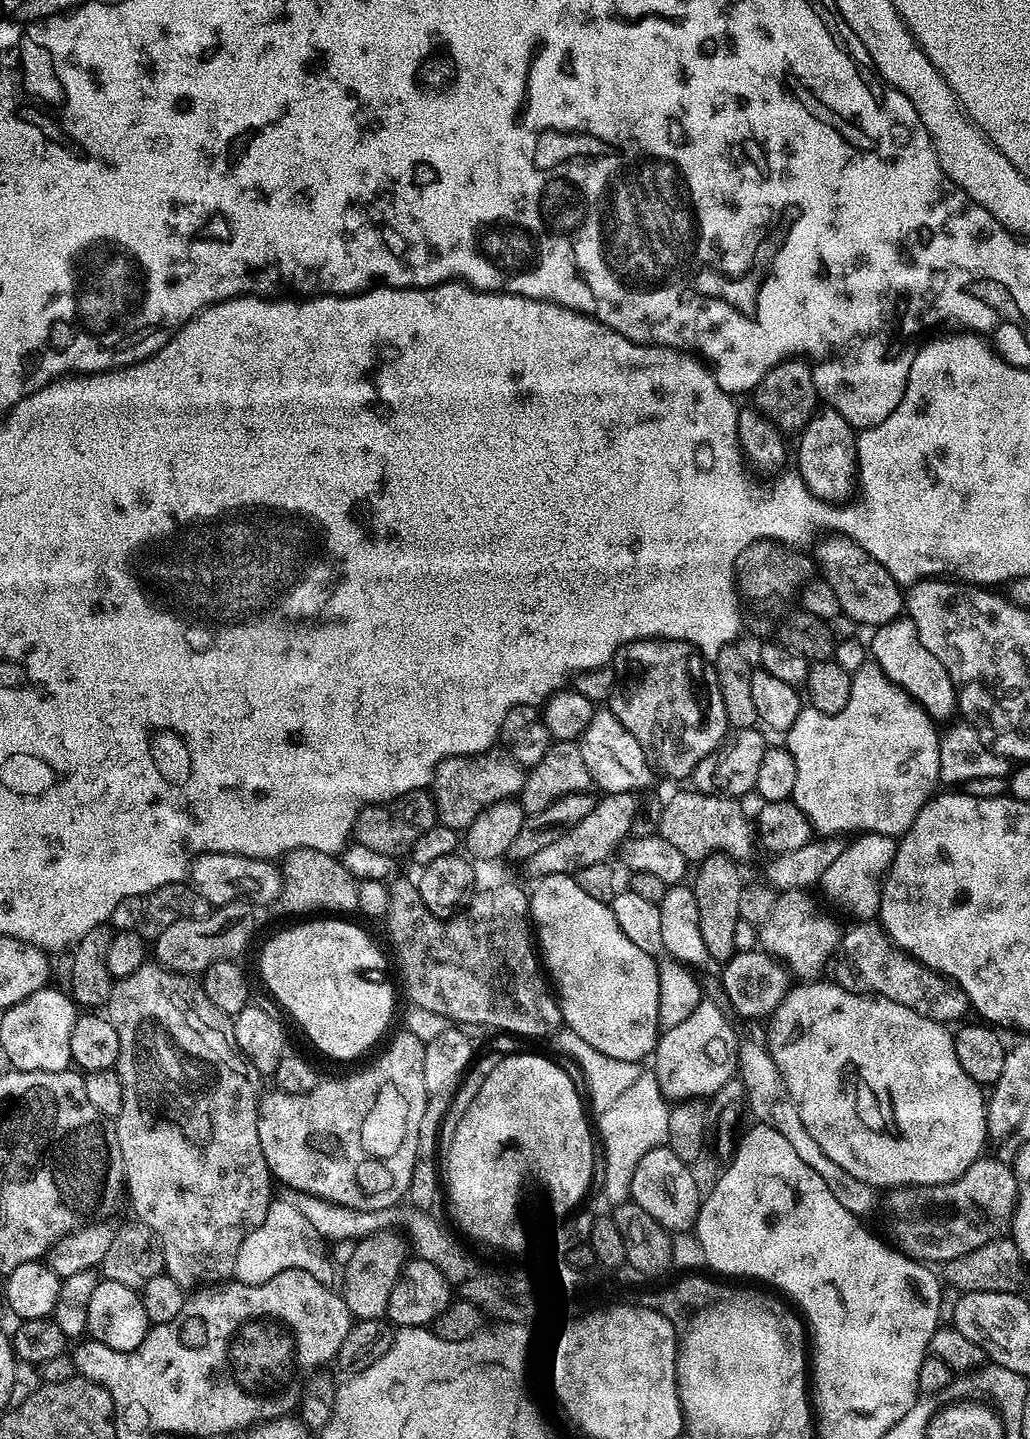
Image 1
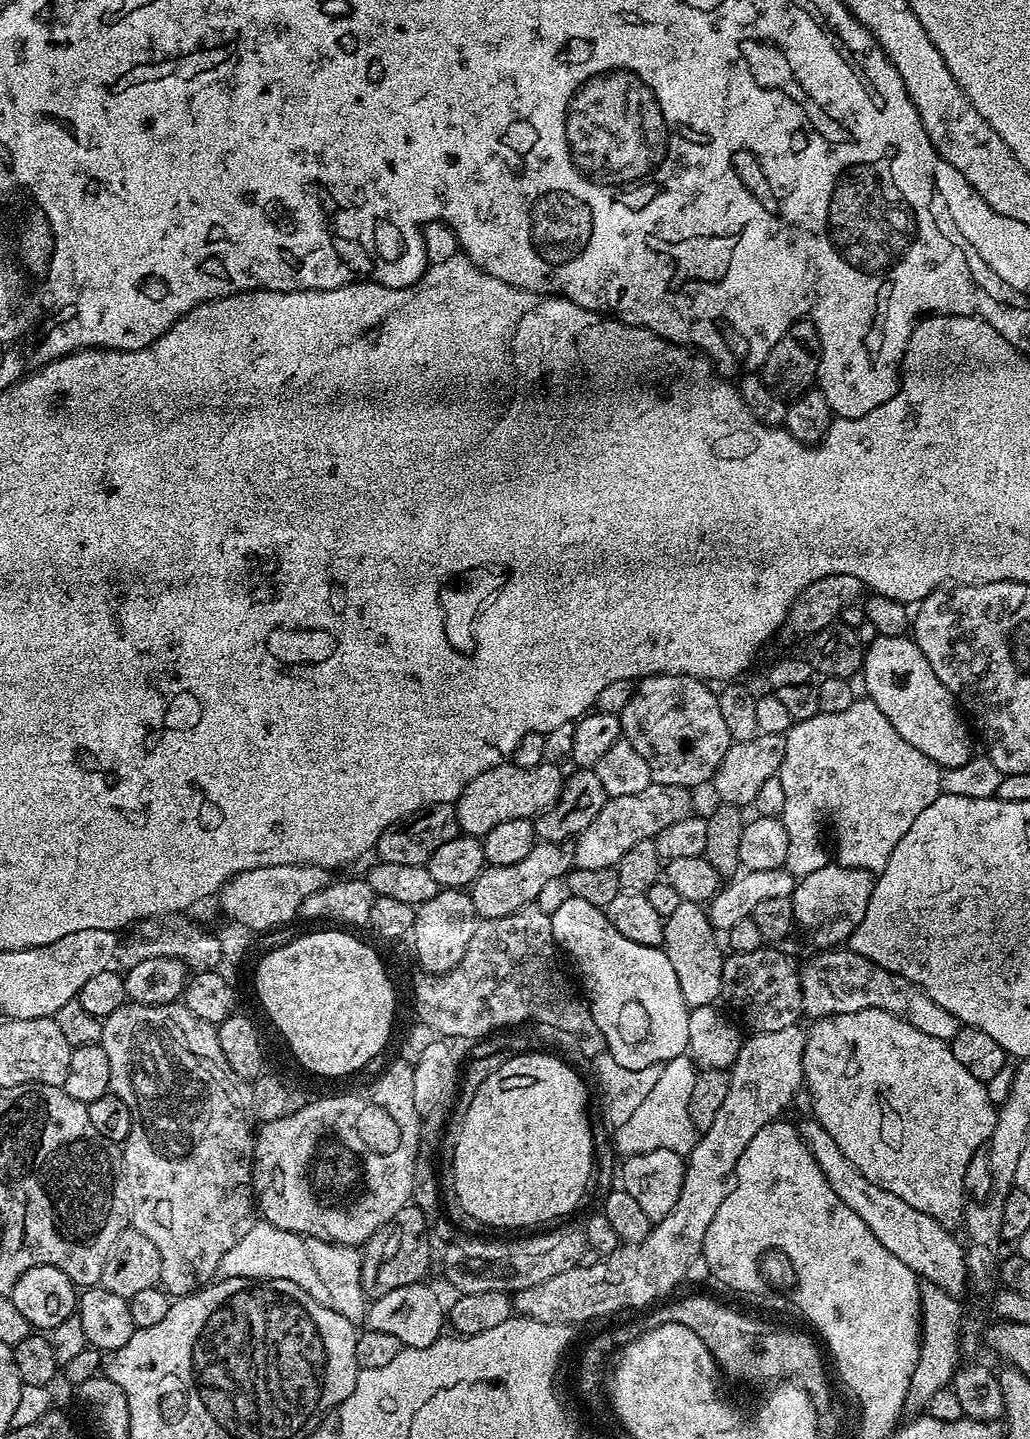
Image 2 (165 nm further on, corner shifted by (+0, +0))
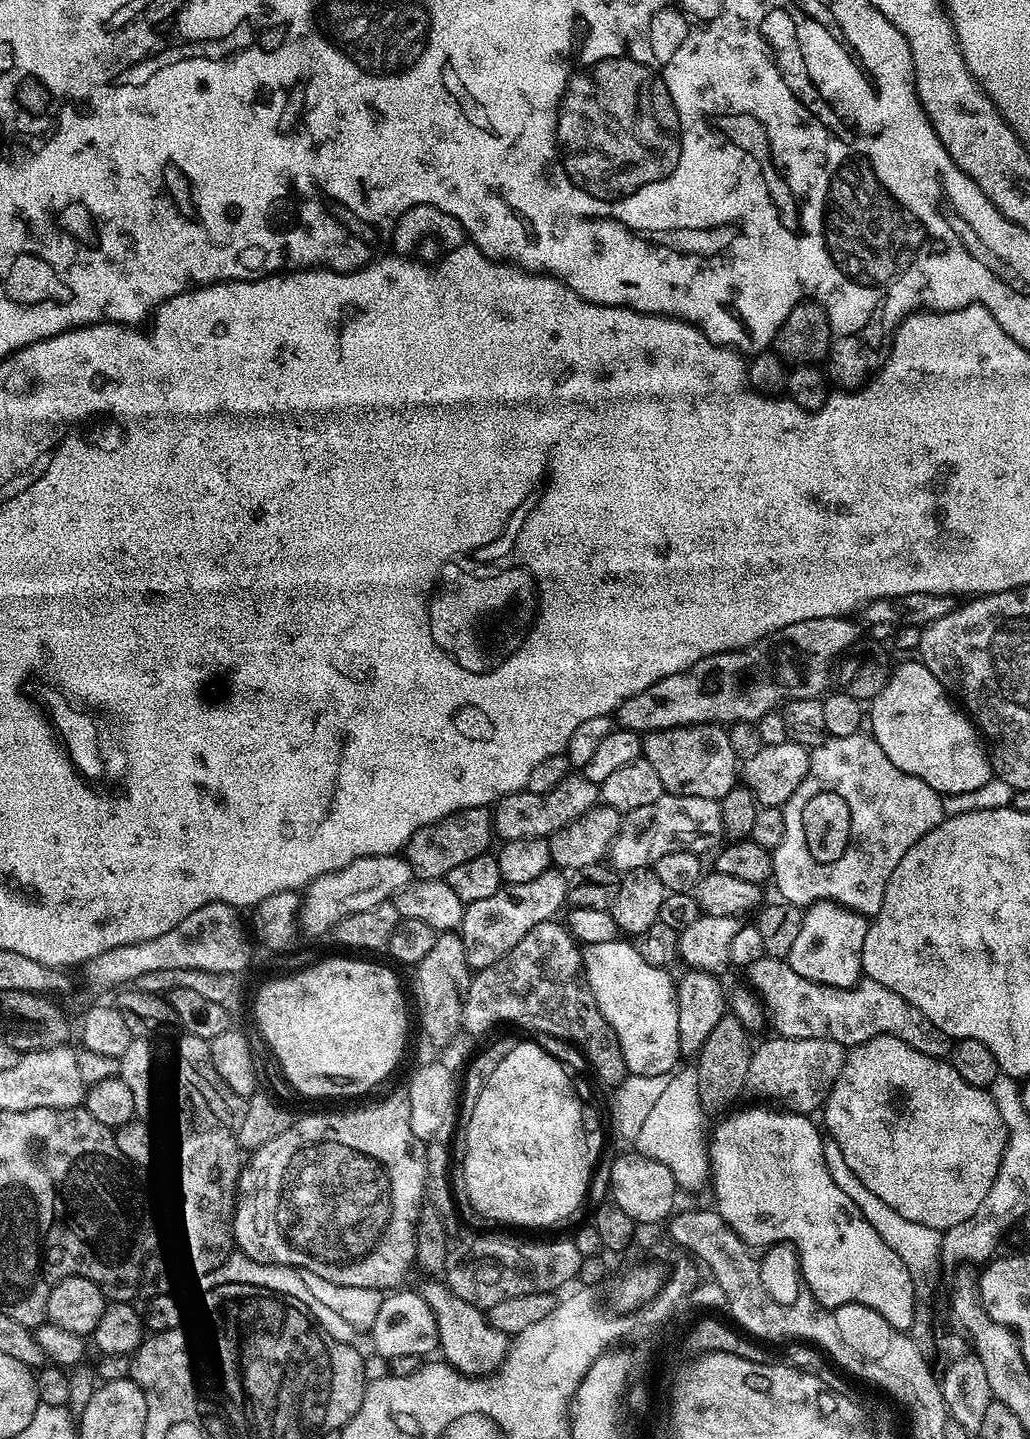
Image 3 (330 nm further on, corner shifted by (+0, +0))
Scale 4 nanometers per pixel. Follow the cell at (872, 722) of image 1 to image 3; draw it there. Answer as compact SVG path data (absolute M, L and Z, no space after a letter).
M868 734L833 736L822 746L811 749L810 766L806 778L802 782L802 786L798 786L798 790L794 790L794 794L782 805L782 811L786 822L786 834L782 834L782 842L772 852L772 880L774 885L776 884L777 890L780 891L779 899L797 906L813 906L820 901L831 901L833 905L849 908L851 912L859 912L865 918L874 917L878 914L878 910L882 910L886 882L890 882L890 874L894 874L894 866L898 866L898 862L902 862L906 850L910 850L910 846L914 846L914 842L918 842L918 838L930 834L930 830L934 830L934 826L942 823L946 815L944 796L930 786L926 786L926 782L898 770L894 766L894 762L890 762L890 758L886 758L882 746L878 746L878 742Z

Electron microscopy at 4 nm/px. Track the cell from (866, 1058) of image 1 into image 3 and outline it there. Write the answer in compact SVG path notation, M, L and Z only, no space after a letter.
M879 1036L867 1040L864 1044L857 1044L854 1050L845 1055L844 1069L834 1082L832 1093L824 1101L822 1115L826 1132L828 1127L827 1135L834 1142L838 1142L838 1146L842 1146L842 1158L846 1158L850 1170L854 1170L854 1174L862 1178L862 1186L866 1186L866 1190L878 1194L882 1202L886 1202L886 1206L902 1214L902 1218L910 1218L910 1222L922 1222L922 1226L941 1230L958 1226L960 1220L970 1218L976 1213L978 1206L982 1206L982 1198L988 1193L993 1178L998 1174L998 1166L1008 1145L1006 1126L1000 1122L998 1110L992 1107L991 1099L986 1098L983 1091L963 1083L960 1077L953 1073L951 1067L946 1066L943 1059L929 1058L926 1054L914 1052L910 1046L899 1043L892 1036Z

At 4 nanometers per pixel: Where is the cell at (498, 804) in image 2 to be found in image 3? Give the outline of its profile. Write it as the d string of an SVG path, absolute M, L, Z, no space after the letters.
M570 774L549 792L521 790L502 797L492 812L492 826L501 841L539 836L547 838L562 830L562 826L582 818L597 807L599 800L600 790L594 782L590 782L583 774Z

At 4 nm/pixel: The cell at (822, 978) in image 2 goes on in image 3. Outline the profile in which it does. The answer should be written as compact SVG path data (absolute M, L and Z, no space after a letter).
M766 955L746 969L746 976L752 983L751 991L756 994L766 1013L767 1023L772 1023L776 1027L775 1031L786 1038L822 1038L845 1046L855 1046L879 1036L892 1036L899 1043L910 1046L914 1052L921 1052L929 1058L944 1058L952 1051L953 1041L948 1035L930 1023L922 1010L918 1010L918 1006L910 1006L910 1002L906 1002L902 994L886 990L882 982L862 978L853 988L831 988L802 978L802 974L794 974L787 959L775 960L773 956Z

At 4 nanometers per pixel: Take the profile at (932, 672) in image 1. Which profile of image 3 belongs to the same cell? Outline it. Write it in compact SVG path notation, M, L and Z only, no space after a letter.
M916 658L905 660L908 660L905 664L893 667L892 677L870 702L872 739L882 746L886 758L898 770L926 782L926 786L944 796L966 794L978 790L978 786L986 786L994 773L981 733L923 662Z

